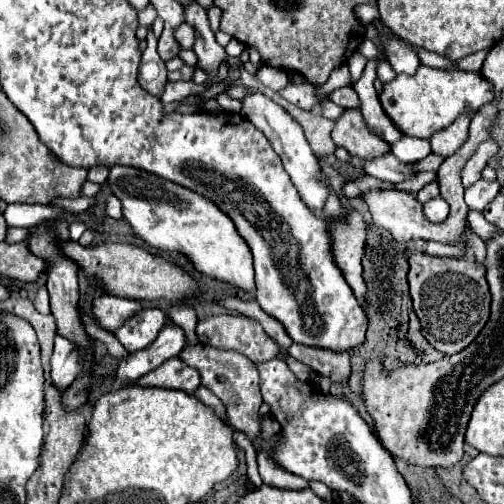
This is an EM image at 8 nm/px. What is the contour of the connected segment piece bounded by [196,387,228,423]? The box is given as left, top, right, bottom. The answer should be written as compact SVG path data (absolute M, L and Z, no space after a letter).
M200 387L198 391L196 391L196 395L198 395L198 399L206 405L206 407L210 407L212 411L214 411L214 415L218 417L218 419L222 419L224 423L228 423L228 417L226 417L226 411L224 411L224 405L206 389L206 387Z

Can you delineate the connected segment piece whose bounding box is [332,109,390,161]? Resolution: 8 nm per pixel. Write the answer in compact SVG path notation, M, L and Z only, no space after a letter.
M346 109L344 115L336 121L336 127L332 131L332 139L336 147L346 149L350 155L358 159L376 159L382 153L390 151L390 145L384 143L378 135L372 135L368 131L368 125L364 123L364 117L358 109Z

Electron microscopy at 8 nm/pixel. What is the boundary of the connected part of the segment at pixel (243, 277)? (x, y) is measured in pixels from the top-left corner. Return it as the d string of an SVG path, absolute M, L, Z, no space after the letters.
M116 165L110 169L108 187L122 203L122 215L134 233L148 245L164 251L184 253L196 271L228 281L246 291L254 289L252 253L244 239L236 233L234 223L212 201L188 191L172 181L152 175L142 169Z

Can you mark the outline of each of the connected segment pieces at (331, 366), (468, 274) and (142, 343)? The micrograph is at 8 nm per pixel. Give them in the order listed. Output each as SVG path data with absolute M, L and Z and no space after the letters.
M292 343L288 353L306 363L320 375L328 375L332 381L344 381L350 375L350 357L346 351L328 351L320 347L304 347L300 343Z
M414 253L408 259L410 271L408 271L408 283L410 283L410 295L414 301L414 311L422 325L422 335L426 341L444 355L460 353L464 347L468 347L476 335L482 331L490 317L490 291L486 283L486 271L484 265L476 263L474 259L440 259L440 257L428 257L428 253Z
M144 309L128 319L128 323L124 323L124 327L120 327L114 335L130 353L136 353L152 345L164 323L166 315L160 309Z

